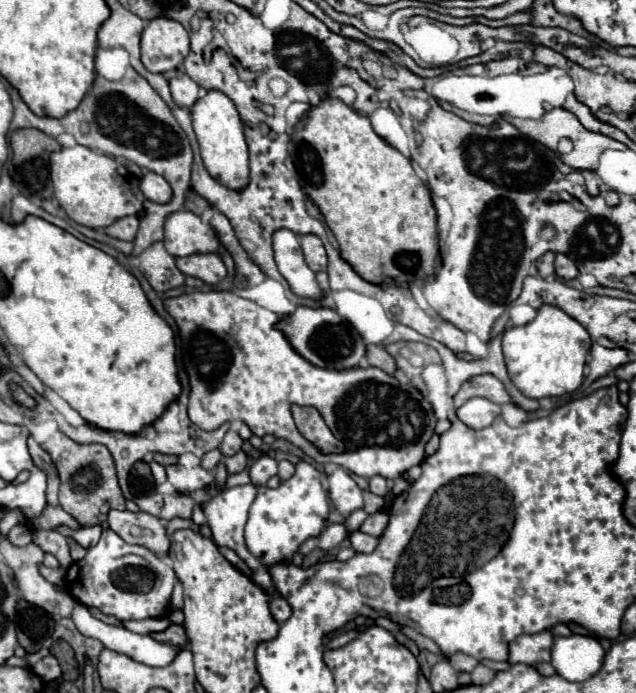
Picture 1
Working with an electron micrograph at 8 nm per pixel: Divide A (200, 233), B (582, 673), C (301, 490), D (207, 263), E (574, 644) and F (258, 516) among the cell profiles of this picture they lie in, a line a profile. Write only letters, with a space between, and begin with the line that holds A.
A
B E
C F
D

